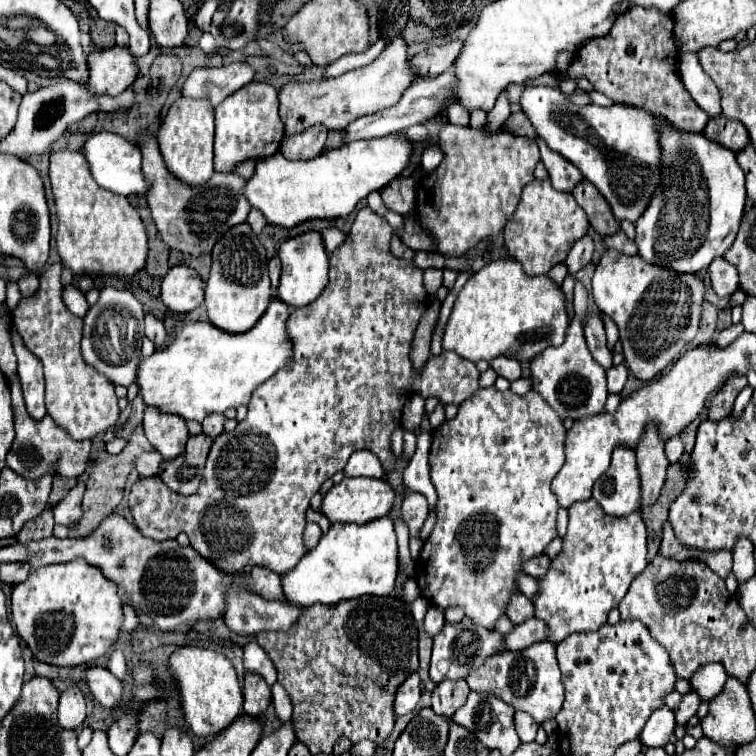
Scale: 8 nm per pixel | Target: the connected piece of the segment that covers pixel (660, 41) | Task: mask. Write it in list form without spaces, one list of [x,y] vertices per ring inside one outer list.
[[[630,8],[626,16],[618,16],[610,36],[588,40],[576,52],[576,60],[564,76],[586,76],[594,90],[614,102],[642,106],[688,132],[702,132],[708,122],[708,114],[692,100],[680,80],[674,20],[670,14],[654,8]]]

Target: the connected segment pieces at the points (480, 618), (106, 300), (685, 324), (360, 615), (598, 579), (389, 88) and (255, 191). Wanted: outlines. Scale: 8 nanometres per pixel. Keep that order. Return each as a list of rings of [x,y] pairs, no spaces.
[[[494,386],[478,390],[472,398],[468,398],[466,402],[460,404],[454,420],[448,420],[440,428],[434,430],[432,448],[430,448],[430,476],[432,476],[432,484],[438,492],[438,504],[436,504],[438,522],[436,522],[430,538],[424,542],[422,552],[416,560],[416,582],[418,582],[418,588],[422,592],[422,598],[426,598],[430,606],[436,606],[436,608],[442,608],[442,610],[462,608],[466,618],[474,620],[474,624],[484,626],[488,630],[494,628],[498,618],[506,616],[506,610],[508,610],[512,596],[520,592],[518,590],[518,576],[524,574],[524,564],[534,556],[544,556],[546,546],[558,536],[558,532],[556,532],[558,500],[556,500],[556,496],[550,488],[550,482],[558,474],[558,470],[564,466],[564,438],[566,438],[566,430],[562,426],[562,420],[546,404],[546,400],[542,396],[538,396],[534,390],[528,392],[526,396],[518,396],[512,390],[500,392]]]
[[[104,288],[94,306],[90,306],[84,316],[84,336],[82,336],[82,358],[86,364],[102,372],[112,384],[130,386],[138,372],[138,346],[144,338],[144,312],[142,304],[128,290]]]
[[[606,250],[592,278],[592,296],[596,306],[620,328],[620,342],[630,372],[638,380],[650,382],[692,344],[700,326],[706,284],[696,274],[680,274],[648,264],[640,256]]]
[[[362,596],[358,600],[342,600],[342,604],[338,604],[338,608],[326,608],[324,604],[320,604],[320,606],[314,604],[314,608],[306,608],[306,612],[300,616],[300,620],[296,622],[294,628],[290,628],[286,632],[258,632],[256,634],[256,642],[266,650],[266,654],[272,658],[272,662],[278,670],[278,682],[290,694],[290,700],[292,700],[292,706],[294,706],[292,726],[294,726],[294,732],[296,732],[296,740],[306,744],[312,754],[332,754],[332,748],[338,742],[338,738],[348,738],[352,744],[356,744],[356,740],[374,740],[374,744],[380,746],[390,736],[394,722],[396,722],[394,692],[398,692],[398,684],[402,684],[402,680],[406,680],[406,676],[410,676],[418,670],[418,632],[416,632],[414,618],[410,614],[412,614],[410,606],[404,604],[400,598],[394,598],[394,596]]]
[[[594,498],[574,502],[568,510],[568,532],[564,536],[564,546],[560,554],[554,556],[550,570],[544,578],[540,578],[540,592],[534,598],[536,618],[544,620],[550,628],[550,642],[562,642],[566,636],[574,632],[588,632],[598,630],[606,624],[608,612],[612,608],[618,608],[620,600],[626,596],[632,580],[646,570],[646,526],[640,518],[640,512],[632,512],[628,516],[608,516]]]
[[[398,36],[368,66],[346,72],[338,78],[318,78],[312,82],[288,82],[278,92],[280,120],[284,124],[284,134],[286,136],[300,134],[316,124],[322,124],[328,130],[342,130],[346,128],[346,124],[352,124],[360,116],[374,114],[382,108],[394,106],[412,80],[414,74],[406,56],[406,44]]]
[[[394,136],[358,140],[320,154],[306,162],[286,160],[280,152],[256,162],[254,176],[246,180],[242,194],[252,208],[260,210],[268,224],[292,228],[298,222],[312,218],[344,218],[372,190],[382,190],[390,180],[400,176],[410,158],[412,146],[408,140]]]

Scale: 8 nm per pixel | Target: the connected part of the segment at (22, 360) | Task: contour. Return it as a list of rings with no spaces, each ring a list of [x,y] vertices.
[[[12,330],[12,342],[14,342],[14,352],[18,358],[18,378],[22,384],[24,400],[28,414],[34,420],[40,420],[46,416],[44,408],[44,368],[42,362],[28,352],[28,348],[22,344],[20,336]]]

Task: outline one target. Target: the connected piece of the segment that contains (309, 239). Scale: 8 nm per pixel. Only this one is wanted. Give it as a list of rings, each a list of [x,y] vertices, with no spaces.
[[[310,230],[306,234],[300,234],[296,238],[290,238],[282,242],[278,256],[282,260],[282,276],[278,286],[278,298],[286,300],[290,306],[308,306],[312,300],[316,300],[326,288],[328,272],[330,272],[330,258],[322,240],[322,234],[316,230]]]

